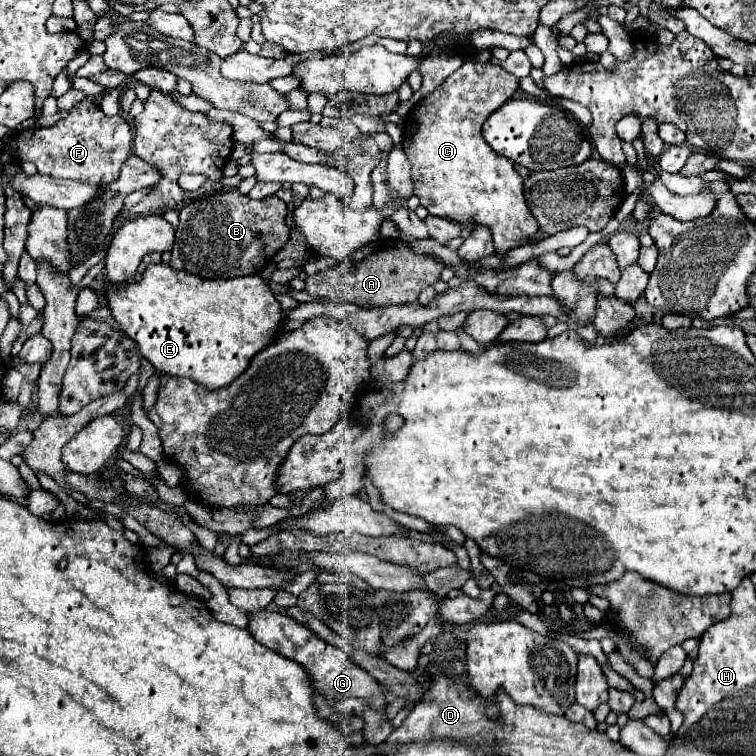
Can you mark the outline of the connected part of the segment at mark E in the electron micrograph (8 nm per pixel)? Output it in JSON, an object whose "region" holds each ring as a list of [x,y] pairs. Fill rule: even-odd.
{"region":[[[151,264],[143,278],[135,284],[109,286],[107,304],[123,332],[135,340],[141,356],[147,358],[155,370],[169,376],[191,378],[207,390],[225,388],[231,380],[235,380],[235,376],[241,376],[251,358],[277,338],[285,320],[269,284],[257,274],[231,280],[203,280],[199,276],[177,272],[167,264]]]}

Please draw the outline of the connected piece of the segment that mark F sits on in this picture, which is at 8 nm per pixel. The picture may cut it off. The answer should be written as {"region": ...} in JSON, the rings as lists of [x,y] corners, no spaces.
{"region":[[[83,98],[77,108],[69,112],[59,126],[51,128],[33,128],[21,131],[11,138],[11,152],[17,162],[33,162],[39,174],[49,174],[55,178],[69,178],[87,184],[109,184],[119,178],[123,162],[131,154],[133,132],[125,118],[107,116],[99,110],[93,98]]]}

